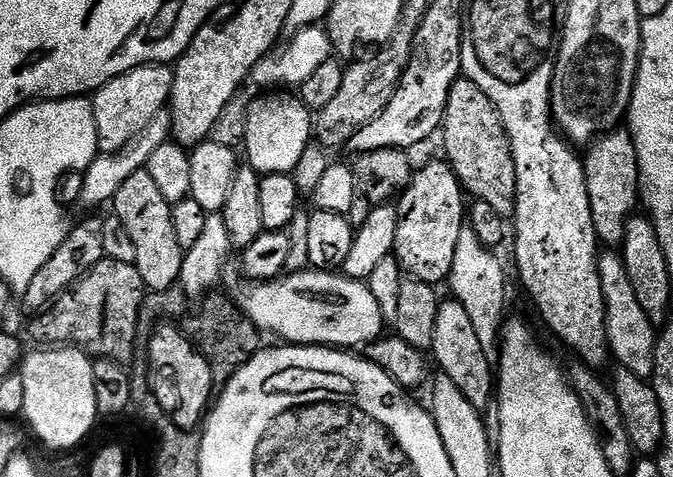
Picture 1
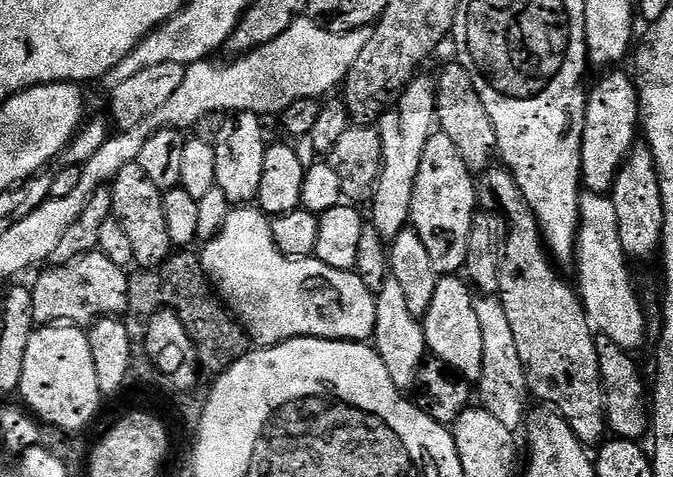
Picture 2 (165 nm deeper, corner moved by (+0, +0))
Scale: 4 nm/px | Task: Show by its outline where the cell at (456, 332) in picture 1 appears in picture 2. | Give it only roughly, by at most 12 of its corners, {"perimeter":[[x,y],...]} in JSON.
{"perimeter":[[440,276],[422,318],[435,359],[465,380],[482,374],[473,289]]}

